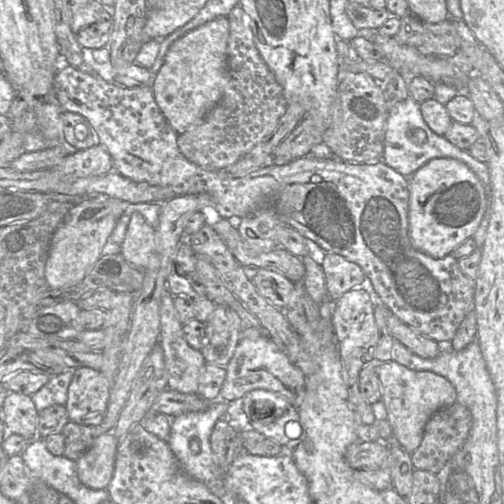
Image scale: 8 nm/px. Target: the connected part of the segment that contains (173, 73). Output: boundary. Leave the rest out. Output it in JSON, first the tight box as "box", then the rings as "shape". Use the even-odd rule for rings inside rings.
{"box":[152,16,229,135],"shape":[[[219,16],[187,32],[169,47],[162,67],[153,78],[152,90],[163,116],[178,135],[200,124],[207,113],[222,99],[229,82],[228,39],[228,17]]]}

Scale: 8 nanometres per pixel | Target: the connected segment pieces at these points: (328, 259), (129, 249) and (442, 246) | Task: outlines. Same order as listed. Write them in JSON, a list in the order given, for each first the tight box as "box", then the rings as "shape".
[{"box":[321,253,366,301],"shape":[[[326,253],[321,266],[325,276],[329,301],[337,301],[344,293],[362,284],[366,278],[365,272],[359,265],[338,254]]]},{"box":[121,212,160,270],"shape":[[[139,212],[131,216],[121,244],[121,253],[130,265],[140,270],[155,270],[160,265],[155,228],[150,226]]]},{"box":[408,158,485,259],"shape":[[[434,158],[408,180],[408,235],[413,248],[440,259],[473,237],[485,213],[485,190],[465,163],[452,158]]]}]

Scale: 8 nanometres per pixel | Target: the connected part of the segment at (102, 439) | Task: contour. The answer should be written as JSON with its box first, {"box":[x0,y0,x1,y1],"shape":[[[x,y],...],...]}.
{"box":[76,431,118,490],"shape":[[[113,431],[95,438],[92,446],[76,460],[81,483],[94,490],[107,489],[114,472],[118,442]]]}

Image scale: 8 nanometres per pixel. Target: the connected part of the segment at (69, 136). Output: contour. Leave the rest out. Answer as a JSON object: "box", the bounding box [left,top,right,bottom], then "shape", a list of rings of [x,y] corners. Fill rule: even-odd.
{"box":[60,111,99,151],"shape":[[[64,111],[60,116],[64,140],[77,151],[99,145],[98,135],[83,116]]]}

